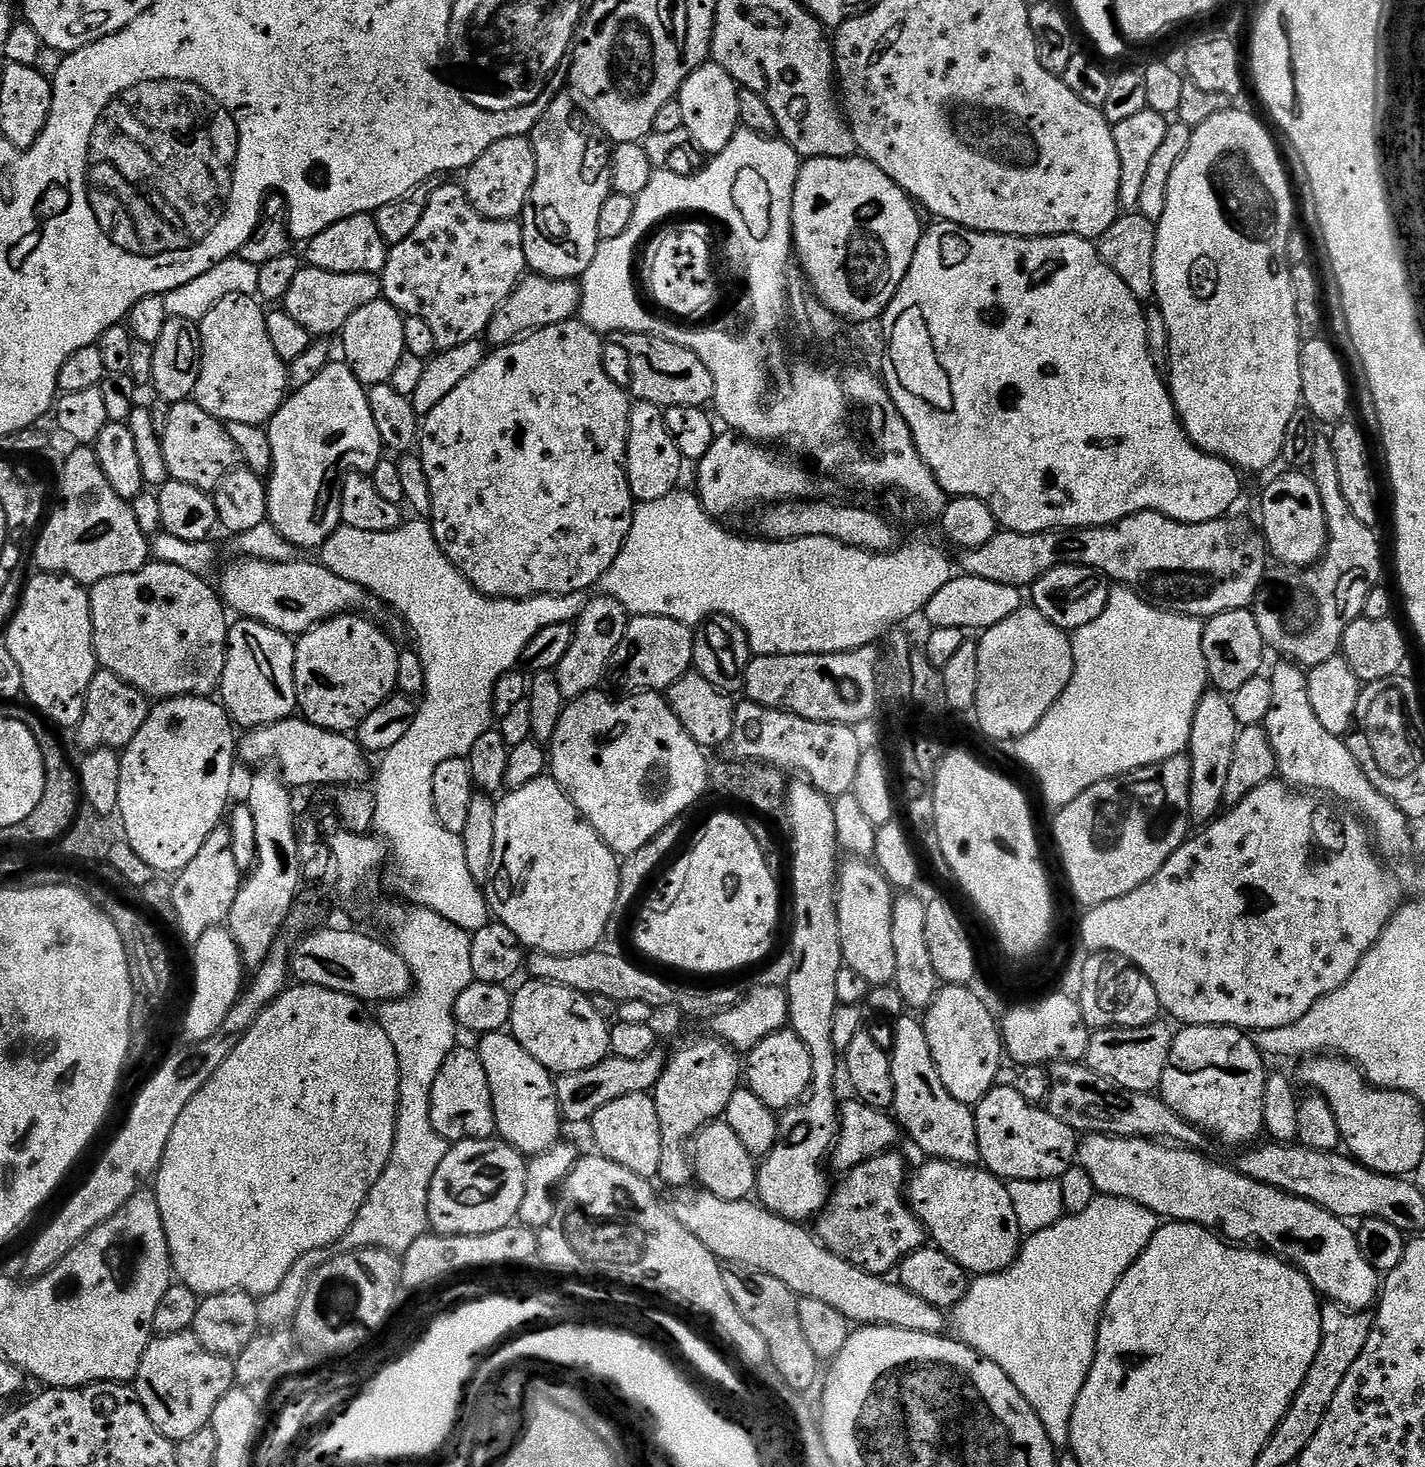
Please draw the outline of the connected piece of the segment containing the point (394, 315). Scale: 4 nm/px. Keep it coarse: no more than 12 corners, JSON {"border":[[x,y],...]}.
{"border":[[395,303],[362,306],[342,333],[343,359],[371,386],[405,354]]}

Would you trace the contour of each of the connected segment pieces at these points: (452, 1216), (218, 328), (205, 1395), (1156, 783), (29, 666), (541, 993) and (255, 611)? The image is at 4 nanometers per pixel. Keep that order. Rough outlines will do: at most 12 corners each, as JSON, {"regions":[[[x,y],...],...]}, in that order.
{"regions":[[[458,1140],[434,1170],[437,1236],[517,1223],[528,1160],[504,1140]],[[230,294],[198,321],[194,399],[267,425],[288,364],[259,299]],[[193,1332],[156,1336],[134,1381],[179,1442],[209,1427],[236,1384]],[[1181,754],[1087,788],[1052,836],[1085,909],[1189,839]],[[36,574],[6,643],[23,699],[75,729],[98,661],[89,589]],[[549,980],[512,992],[510,1031],[553,1074],[610,1055],[591,999]],[[237,559],[218,595],[299,637],[369,593],[319,562]]]}

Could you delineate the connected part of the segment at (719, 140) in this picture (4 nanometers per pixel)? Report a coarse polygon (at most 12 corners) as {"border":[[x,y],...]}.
{"border":[[703,64],[680,88],[689,141],[726,150],[741,87]]}

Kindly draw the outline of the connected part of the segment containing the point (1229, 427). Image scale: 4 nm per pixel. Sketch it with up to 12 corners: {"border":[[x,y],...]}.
{"border":[[1256,116],[1192,130],[1156,224],[1196,447],[1280,460],[1302,408],[1292,188]]}

